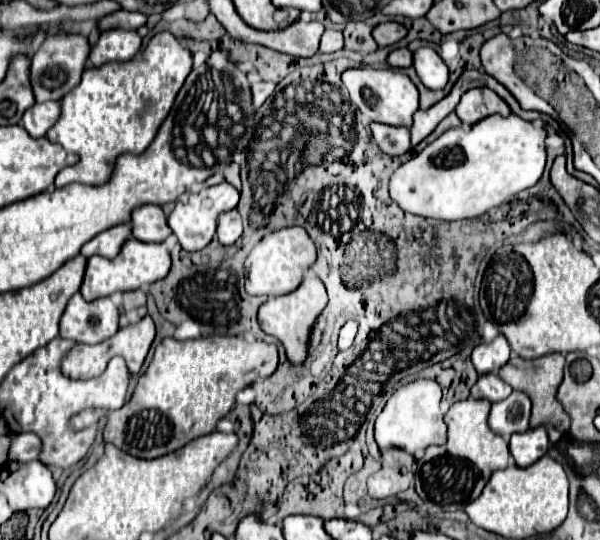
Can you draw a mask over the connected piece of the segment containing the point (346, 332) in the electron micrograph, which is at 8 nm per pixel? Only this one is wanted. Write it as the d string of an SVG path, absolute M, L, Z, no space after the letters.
M354 321L344 323L344 327L340 329L340 339L338 339L338 349L340 351L344 351L344 349L348 349L352 345L352 341L356 337L356 329L358 329L358 325Z

